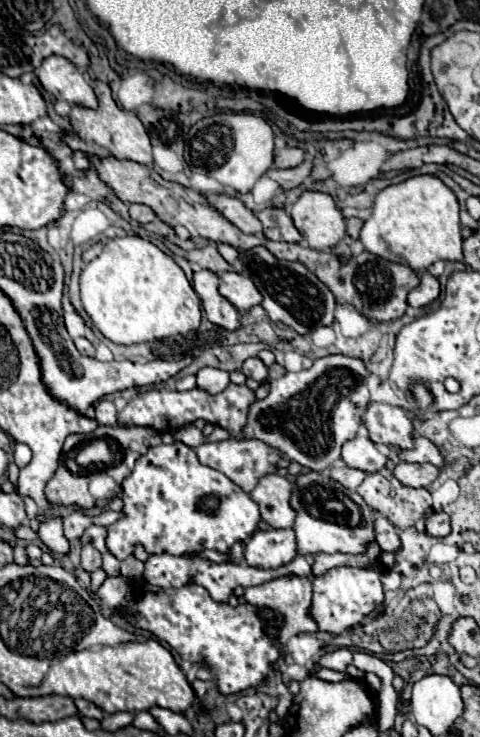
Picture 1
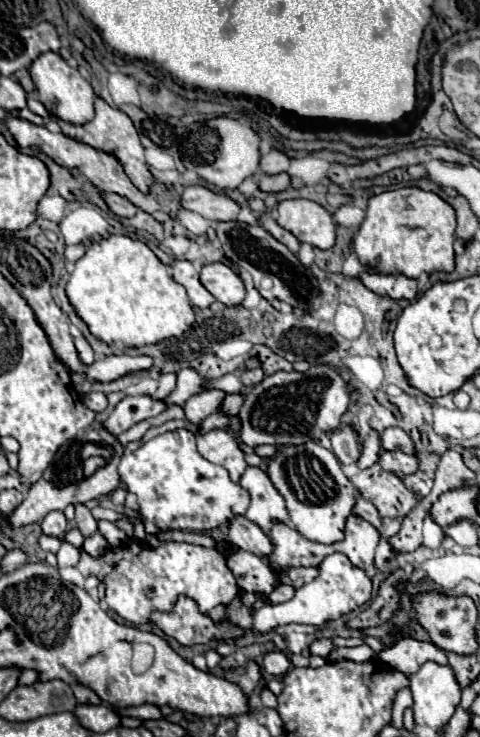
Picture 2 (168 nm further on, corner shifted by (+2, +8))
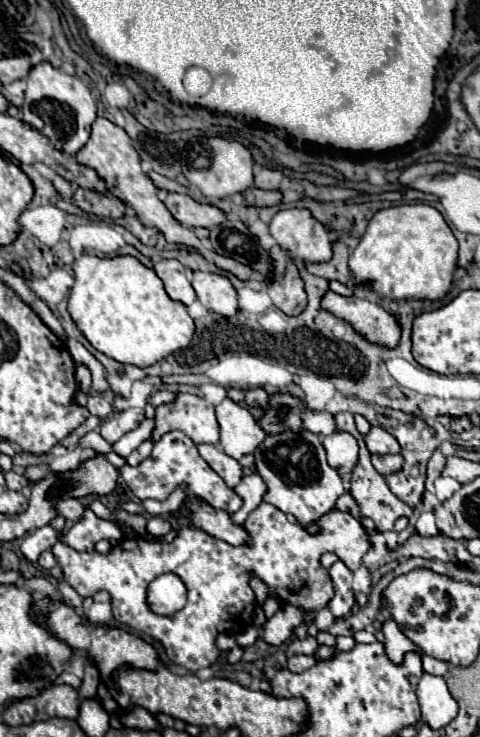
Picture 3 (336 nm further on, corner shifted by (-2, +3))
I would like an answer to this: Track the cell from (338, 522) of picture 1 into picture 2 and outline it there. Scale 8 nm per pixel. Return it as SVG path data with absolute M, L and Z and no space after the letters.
M318 440L304 442L302 446L276 446L278 454L270 458L266 474L274 488L284 496L288 516L296 530L314 542L334 544L344 538L346 518L352 514L356 488L344 476L338 458L326 450Z

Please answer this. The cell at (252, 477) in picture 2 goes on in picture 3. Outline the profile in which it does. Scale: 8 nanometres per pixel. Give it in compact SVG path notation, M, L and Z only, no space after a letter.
M252 473L248 477L242 477L242 481L238 483L238 487L234 487L234 491L244 499L244 505L240 511L234 513L234 523L244 525L248 515L264 501L266 495L266 483L262 481L262 477L258 473Z

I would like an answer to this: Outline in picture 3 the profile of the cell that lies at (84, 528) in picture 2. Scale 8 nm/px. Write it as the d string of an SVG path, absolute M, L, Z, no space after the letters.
M62 499L58 501L58 513L70 521L80 521L84 515L84 505L78 499Z

